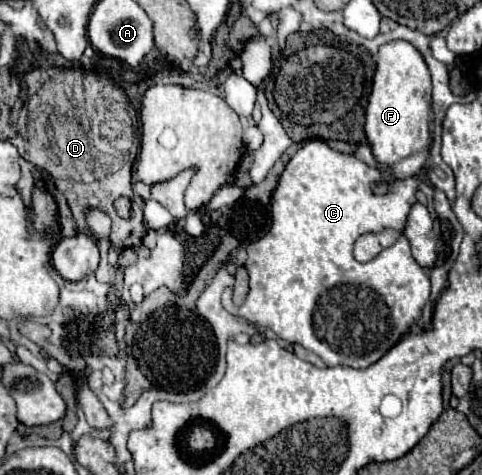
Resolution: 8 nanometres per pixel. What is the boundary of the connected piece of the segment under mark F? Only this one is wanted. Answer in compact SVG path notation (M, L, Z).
M402 40L380 46L364 132L376 162L386 166L390 180L414 178L424 170L432 144L432 126L432 82L422 54Z

